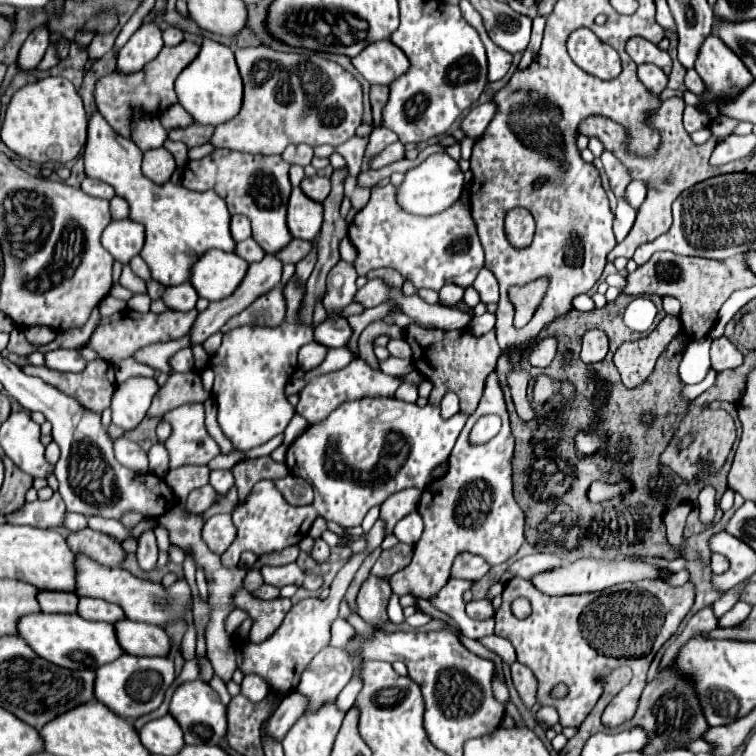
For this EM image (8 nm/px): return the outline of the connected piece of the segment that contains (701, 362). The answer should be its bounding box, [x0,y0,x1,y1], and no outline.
[679,336,711,384]

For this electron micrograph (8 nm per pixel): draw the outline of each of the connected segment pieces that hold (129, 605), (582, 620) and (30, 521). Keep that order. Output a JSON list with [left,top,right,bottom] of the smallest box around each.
[[75,556,191,628],[495,578,695,728],[7,492,65,528]]

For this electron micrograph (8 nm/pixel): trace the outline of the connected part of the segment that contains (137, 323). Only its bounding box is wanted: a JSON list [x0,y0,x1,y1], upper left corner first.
[87,310,199,364]

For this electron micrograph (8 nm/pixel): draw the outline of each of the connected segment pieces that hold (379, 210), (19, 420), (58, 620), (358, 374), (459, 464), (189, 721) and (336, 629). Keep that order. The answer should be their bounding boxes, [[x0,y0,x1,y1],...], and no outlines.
[[349,184,483,290],[1,412,53,478],[17,612,123,670],[297,358,399,424],[389,372,525,598],[169,680,227,744],[331,622,355,646]]

